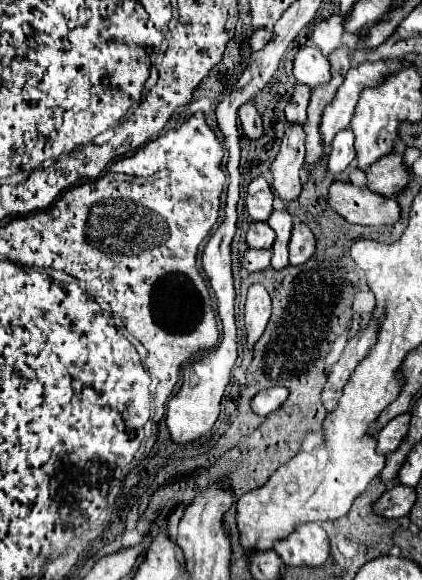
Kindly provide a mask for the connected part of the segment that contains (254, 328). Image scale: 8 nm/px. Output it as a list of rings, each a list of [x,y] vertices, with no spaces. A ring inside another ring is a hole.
[[[254,284],[248,288],[248,298],[246,298],[246,344],[248,350],[254,352],[254,344],[266,330],[266,324],[272,314],[272,304],[266,288],[260,284]]]

